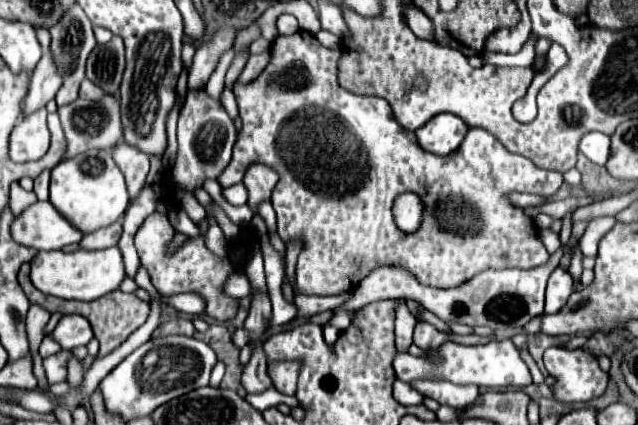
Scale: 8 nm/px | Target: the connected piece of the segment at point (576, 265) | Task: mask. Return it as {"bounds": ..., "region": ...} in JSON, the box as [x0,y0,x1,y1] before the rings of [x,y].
{"bounds":[569,242,583,280],"region":[[[579,242],[574,245],[575,254],[571,260],[571,265],[569,268],[569,273],[571,274],[572,278],[574,280],[578,280],[581,277],[582,274],[582,259],[583,255],[581,252],[581,249],[579,247]]]}

